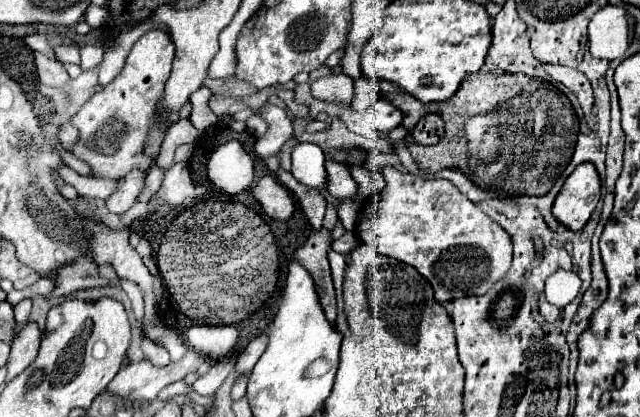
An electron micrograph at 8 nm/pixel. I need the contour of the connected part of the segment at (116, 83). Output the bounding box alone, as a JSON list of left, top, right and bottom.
[72,30,174,178]

